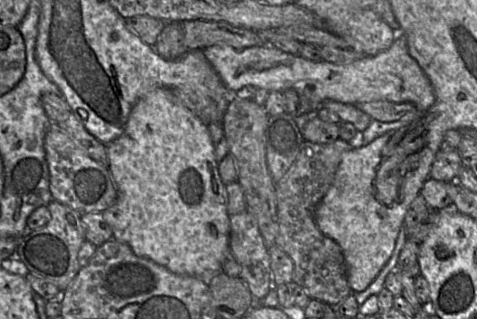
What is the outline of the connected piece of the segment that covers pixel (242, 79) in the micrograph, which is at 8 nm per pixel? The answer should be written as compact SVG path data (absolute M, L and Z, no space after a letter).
M400 31L392 46L375 56L365 56L348 64L314 62L301 55L284 52L272 45L235 49L228 45L212 45L202 49L223 84L231 91L250 85L267 91L294 89L311 103L311 112L328 100L347 104L385 100L410 103L419 112L427 111L435 102L430 80L411 57L405 35Z

